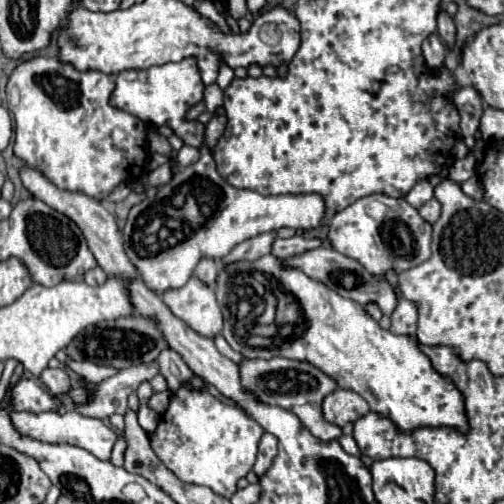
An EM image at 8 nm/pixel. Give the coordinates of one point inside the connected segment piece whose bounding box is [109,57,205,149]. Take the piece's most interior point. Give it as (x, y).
(162, 95)

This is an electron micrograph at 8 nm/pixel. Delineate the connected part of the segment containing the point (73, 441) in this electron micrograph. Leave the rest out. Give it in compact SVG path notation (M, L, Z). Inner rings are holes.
M9 409L9 415L11 415L11 421L15 425L15 429L21 433L21 435L29 435L33 439L39 439L39 441L45 441L45 443L67 443L67 445L75 445L75 447L81 447L89 453L93 453L97 459L101 461L109 461L111 457L111 449L117 441L117 433L107 427L101 419L93 419L93 417L85 417L81 413L77 413L75 409L69 409L67 413L57 413L57 411L47 411L47 413L39 413L39 415L33 415L33 413L17 413L17 411L11 411Z

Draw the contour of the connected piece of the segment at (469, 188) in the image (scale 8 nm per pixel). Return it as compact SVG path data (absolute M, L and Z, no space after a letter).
M471 177L469 181L461 183L461 189L463 189L463 193L469 195L471 199L477 199L477 201L483 199L483 187L481 187L481 183L479 183L477 177Z

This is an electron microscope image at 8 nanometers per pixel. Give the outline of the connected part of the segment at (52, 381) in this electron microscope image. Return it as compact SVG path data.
M47 367L47 369L41 373L39 381L41 381L43 385L47 385L47 389L49 389L51 393L55 393L55 395L63 395L63 393L67 393L67 391L71 389L71 379L69 379L69 375L63 373L61 369L49 369L49 367Z

